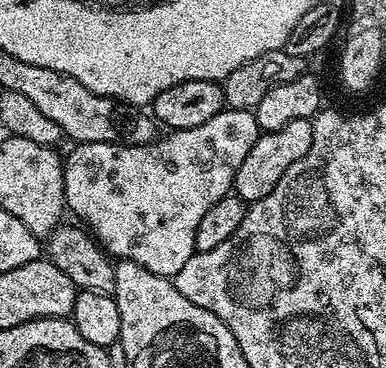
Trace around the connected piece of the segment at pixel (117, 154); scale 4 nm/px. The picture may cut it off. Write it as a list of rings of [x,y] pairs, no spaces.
[[[226,107],[207,119],[207,123],[199,123],[199,127],[174,129],[158,136],[150,145],[126,145],[116,141],[74,144],[69,157],[67,153],[63,161],[63,192],[68,212],[82,217],[77,219],[88,226],[106,253],[123,261],[134,261],[155,275],[172,279],[194,255],[195,230],[203,214],[215,207],[219,199],[230,196],[239,166],[261,134],[254,110]]]

